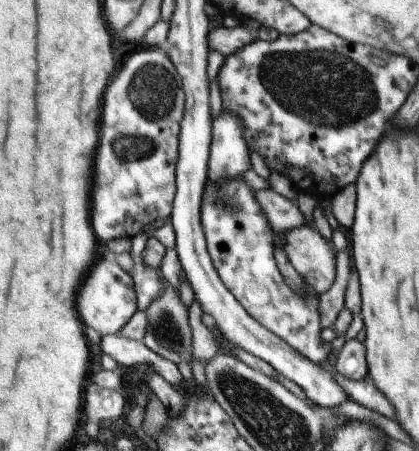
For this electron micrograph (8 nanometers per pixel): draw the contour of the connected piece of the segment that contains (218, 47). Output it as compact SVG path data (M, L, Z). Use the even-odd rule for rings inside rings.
M224 25L221 28L213 28L210 33L210 46L213 51L219 51L225 57L229 57L251 42L255 42L255 37L248 27L228 27Z

